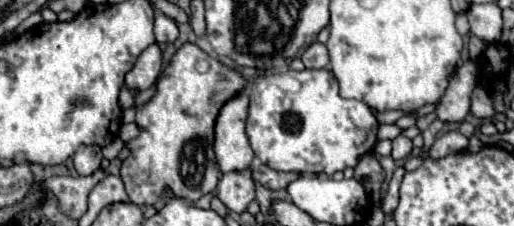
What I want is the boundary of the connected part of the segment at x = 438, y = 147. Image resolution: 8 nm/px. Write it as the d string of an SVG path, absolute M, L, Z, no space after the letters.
M446 132L444 136L436 138L432 148L428 150L428 158L440 160L444 156L450 156L450 154L456 154L456 152L464 152L466 148L468 148L468 138L466 136L462 136L460 132Z

